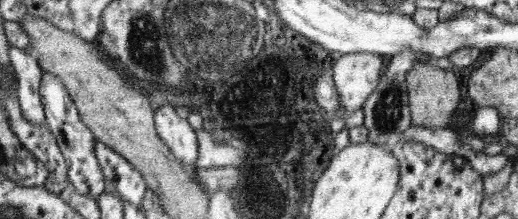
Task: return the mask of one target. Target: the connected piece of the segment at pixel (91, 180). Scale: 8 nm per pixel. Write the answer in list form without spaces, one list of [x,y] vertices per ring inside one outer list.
[[[43,70],[39,93],[41,93],[41,99],[43,99],[43,107],[45,107],[48,130],[55,138],[58,149],[61,150],[67,162],[67,176],[70,178],[70,182],[80,194],[97,199],[101,194],[106,193],[106,178],[94,154],[94,144],[96,143],[94,135],[81,121],[77,107],[69,96],[67,88],[55,74],[52,75]]]

